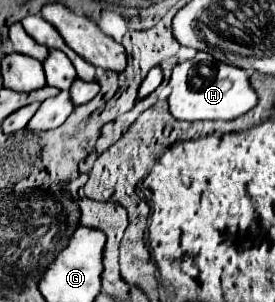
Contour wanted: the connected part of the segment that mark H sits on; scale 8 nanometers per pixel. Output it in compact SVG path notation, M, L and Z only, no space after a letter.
M197 52L193 60L177 64L167 86L171 88L171 94L167 96L169 112L175 120L233 120L257 104L249 74L241 68L213 60L209 52Z

